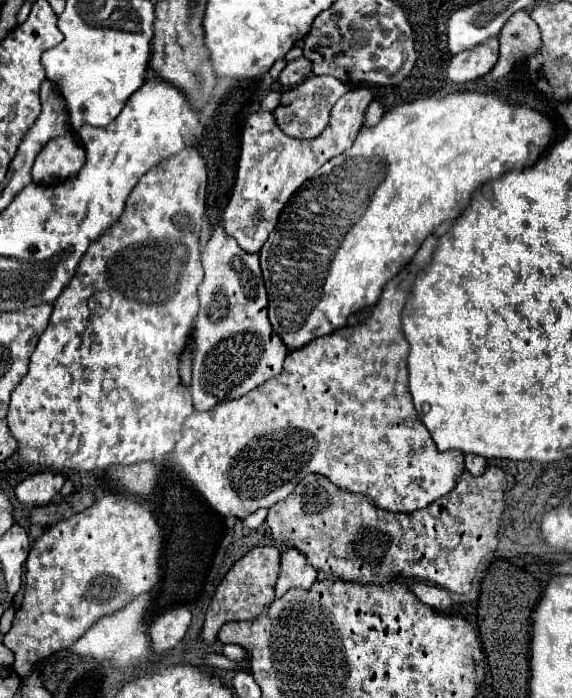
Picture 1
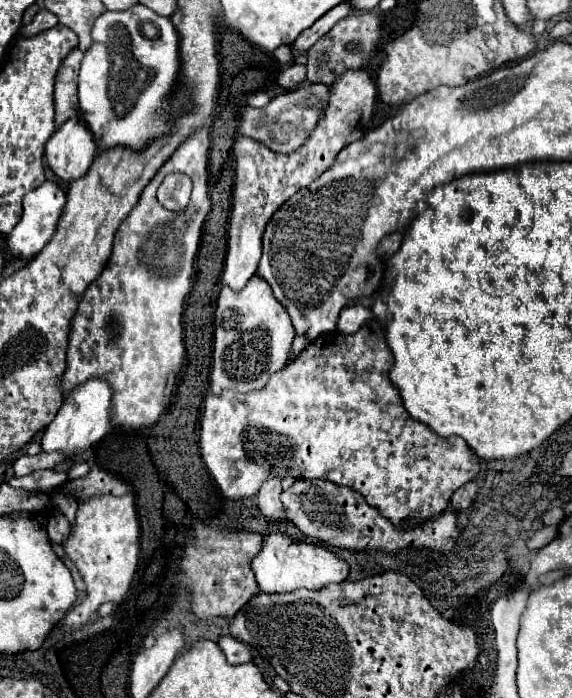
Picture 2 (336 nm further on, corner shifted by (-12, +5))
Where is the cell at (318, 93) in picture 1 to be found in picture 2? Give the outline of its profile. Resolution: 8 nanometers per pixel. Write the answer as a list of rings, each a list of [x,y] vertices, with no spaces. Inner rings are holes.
[[[306,84],[306,86],[296,88],[296,90],[278,94],[264,108],[248,106],[244,110],[244,114],[242,114],[238,132],[244,134],[244,136],[250,136],[250,138],[256,138],[260,142],[266,142],[270,150],[276,150],[276,152],[294,152],[294,150],[298,150],[298,146],[302,146],[308,140],[308,136],[316,128],[318,120],[324,116],[324,108],[328,106],[330,92],[332,92],[330,86],[324,86],[324,84]]]

